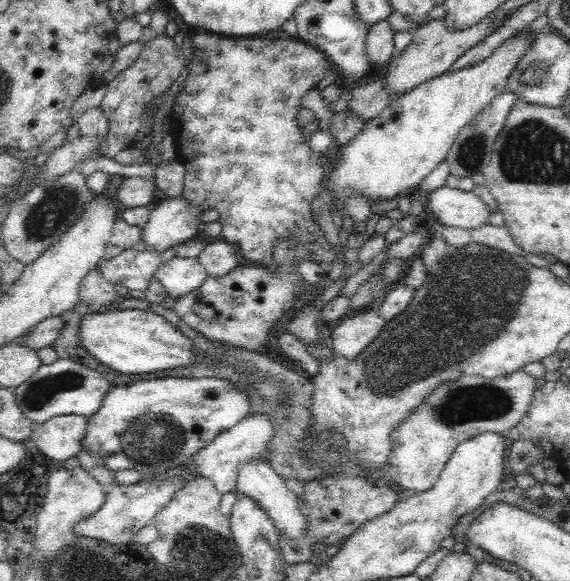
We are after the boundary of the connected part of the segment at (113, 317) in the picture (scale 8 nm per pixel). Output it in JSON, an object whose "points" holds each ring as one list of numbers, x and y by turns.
{"points":[[138,308,109,309,105,312,92,312,82,317,78,327,79,345,93,359,125,374,141,374,141,372,157,372,187,366,195,362,203,364,219,364,219,357,209,352,205,358,195,351,191,339,185,337,159,314]]}

